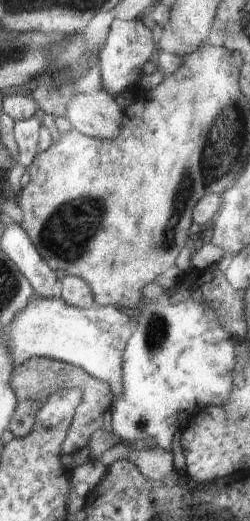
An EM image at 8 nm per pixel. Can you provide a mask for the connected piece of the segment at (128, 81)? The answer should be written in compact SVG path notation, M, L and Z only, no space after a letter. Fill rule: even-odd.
M114 18L109 26L105 45L100 50L100 70L102 71L102 82L106 91L110 93L125 94L130 87L134 87L140 79L142 65L152 57L154 53L154 41L150 29L138 21L138 19Z

